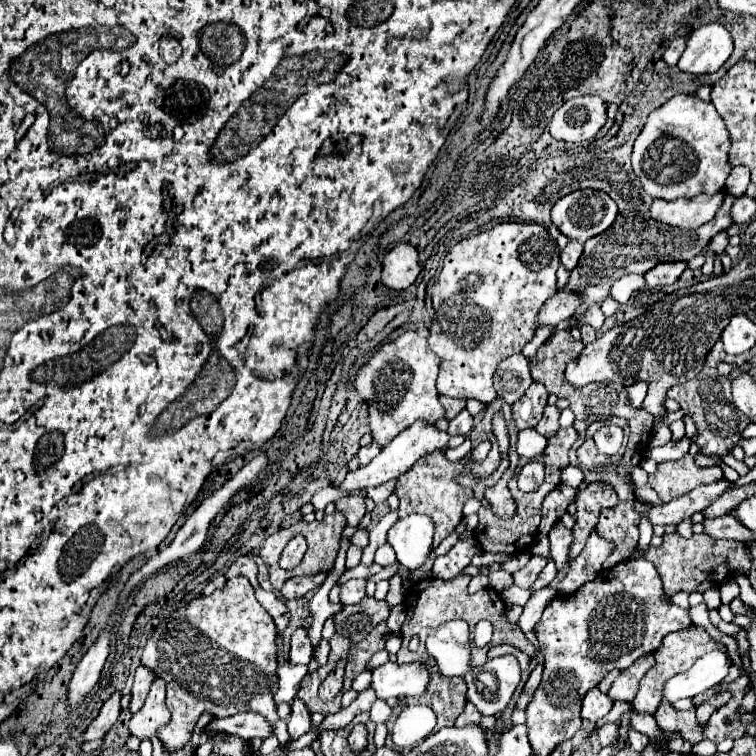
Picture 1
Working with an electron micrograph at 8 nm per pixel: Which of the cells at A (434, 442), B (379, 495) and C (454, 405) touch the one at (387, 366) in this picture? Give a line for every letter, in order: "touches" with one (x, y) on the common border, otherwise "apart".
A: touches (406, 428)
B: apart
C: touches (442, 405)

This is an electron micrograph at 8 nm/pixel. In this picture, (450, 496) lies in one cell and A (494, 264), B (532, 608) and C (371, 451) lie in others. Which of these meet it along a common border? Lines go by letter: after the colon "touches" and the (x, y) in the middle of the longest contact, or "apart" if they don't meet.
A: touches (492, 402)
B: apart
C: apart

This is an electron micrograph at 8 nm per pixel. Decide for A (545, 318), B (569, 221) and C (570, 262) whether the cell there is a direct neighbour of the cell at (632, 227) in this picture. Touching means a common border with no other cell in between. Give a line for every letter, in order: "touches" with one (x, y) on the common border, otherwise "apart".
A: touches (579, 299)
B: touches (603, 231)
C: touches (578, 258)

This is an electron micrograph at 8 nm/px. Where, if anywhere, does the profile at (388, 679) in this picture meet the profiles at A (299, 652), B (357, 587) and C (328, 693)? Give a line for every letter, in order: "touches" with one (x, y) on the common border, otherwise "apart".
A: apart
B: apart
C: apart

